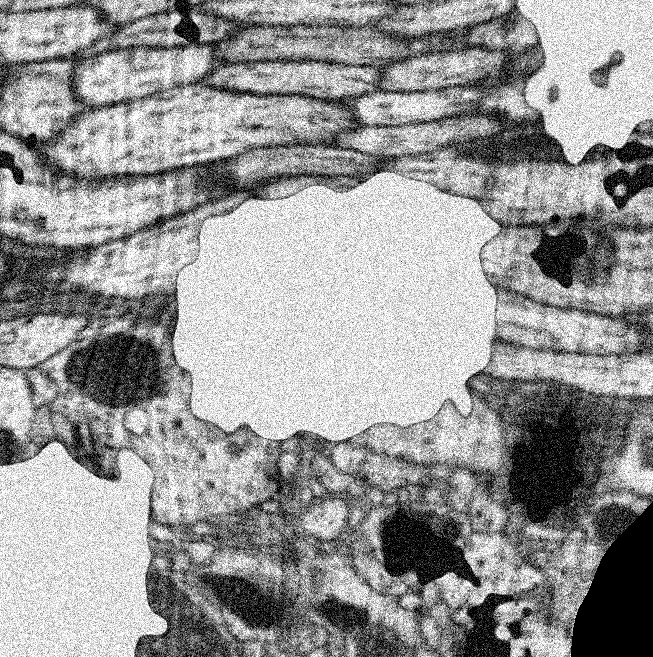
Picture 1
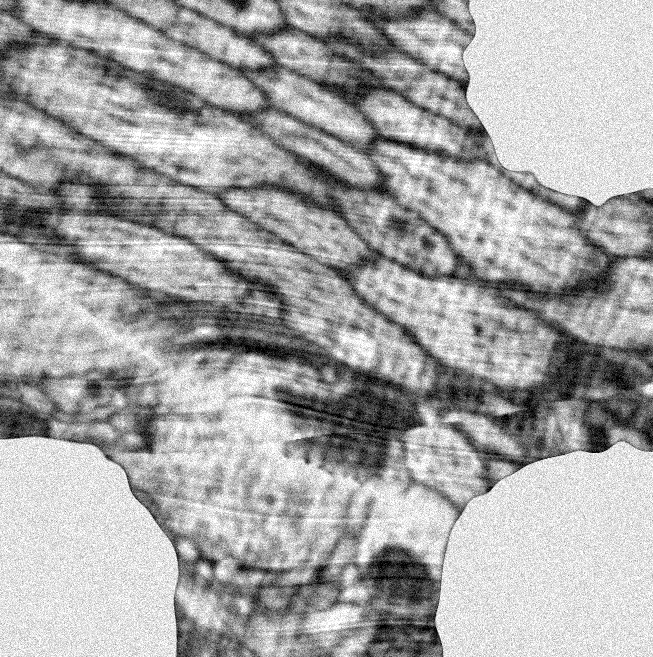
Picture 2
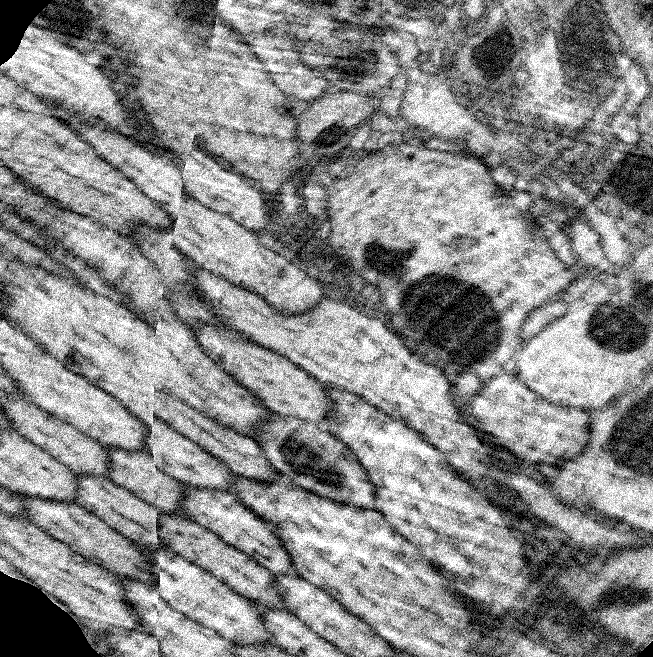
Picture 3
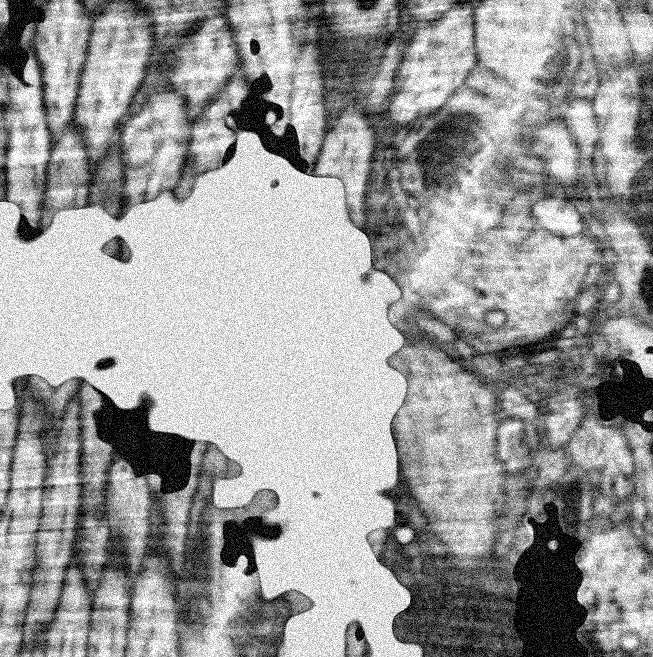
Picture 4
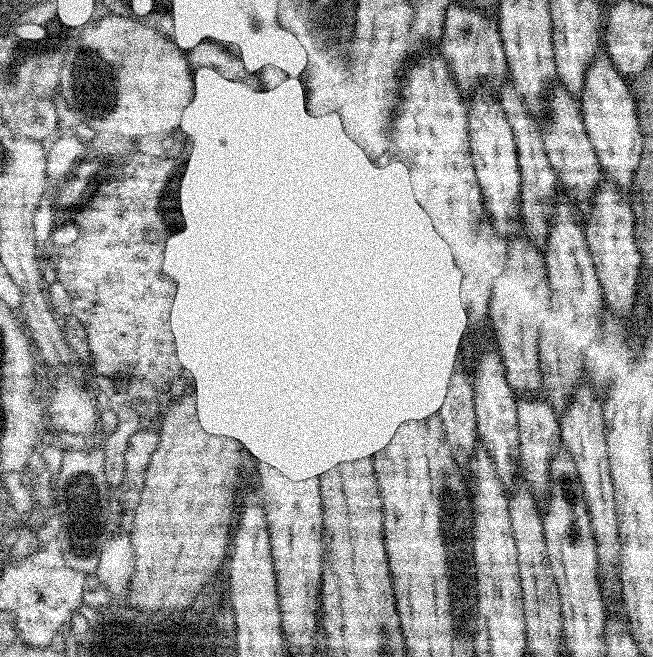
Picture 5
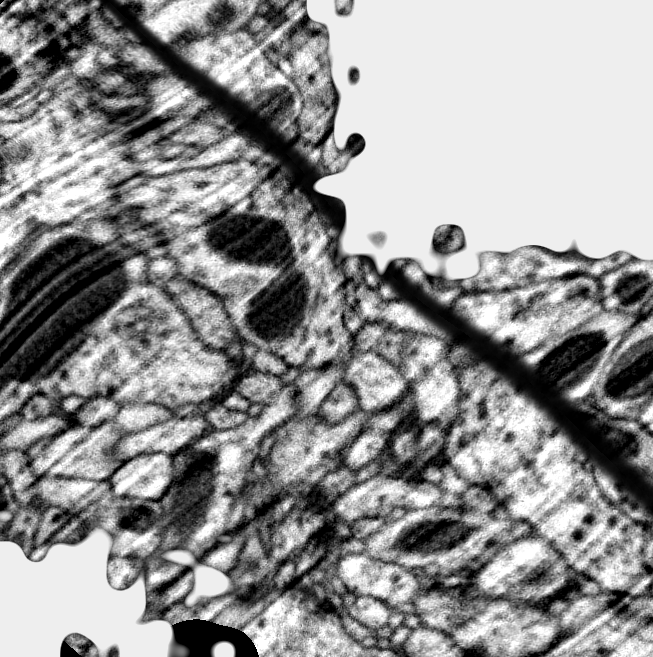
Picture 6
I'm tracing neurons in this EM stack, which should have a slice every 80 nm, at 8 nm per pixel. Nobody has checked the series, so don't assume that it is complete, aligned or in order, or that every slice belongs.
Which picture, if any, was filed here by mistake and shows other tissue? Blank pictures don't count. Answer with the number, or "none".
6

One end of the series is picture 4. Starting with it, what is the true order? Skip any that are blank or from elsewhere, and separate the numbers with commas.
4, 1, 5, 2, 3

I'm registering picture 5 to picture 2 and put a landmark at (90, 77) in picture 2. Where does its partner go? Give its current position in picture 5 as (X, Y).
(449, 589)

